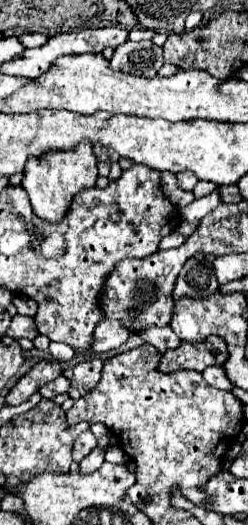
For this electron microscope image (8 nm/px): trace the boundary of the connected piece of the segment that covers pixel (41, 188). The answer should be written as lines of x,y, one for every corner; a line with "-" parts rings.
82,143
78,151
64,151
62,155
50,155
46,163
38,163
36,159
30,159
30,163
26,163
22,187
26,189
30,203
34,207
34,213
40,219
60,223
66,217
74,195
84,189
96,187
96,179
98,179
96,155
92,153
90,143

